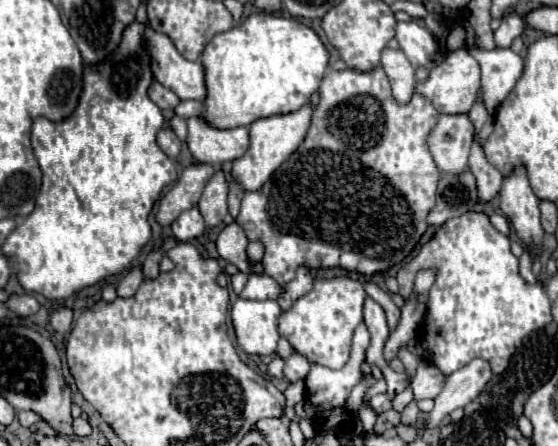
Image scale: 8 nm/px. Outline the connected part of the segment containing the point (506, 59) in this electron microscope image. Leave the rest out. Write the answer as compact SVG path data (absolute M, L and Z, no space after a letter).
M494 48L490 52L470 49L470 54L480 62L482 68L482 96L490 114L510 94L516 80L524 70L524 60L510 48Z

